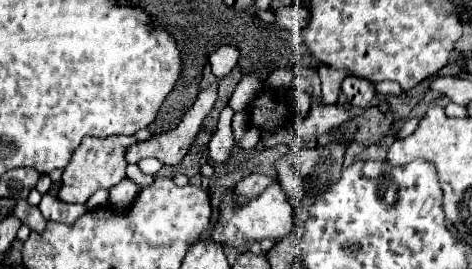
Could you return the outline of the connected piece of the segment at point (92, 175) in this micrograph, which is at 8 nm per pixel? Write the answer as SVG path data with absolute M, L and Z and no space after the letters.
M115 135L107 139L87 137L81 141L81 145L75 149L75 155L71 157L71 163L63 171L63 185L59 189L59 199L65 203L87 203L87 199L101 187L113 187L125 179L125 151L127 147L135 145L135 135Z

